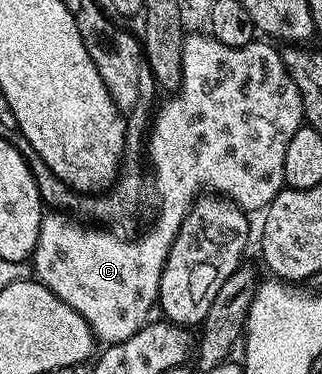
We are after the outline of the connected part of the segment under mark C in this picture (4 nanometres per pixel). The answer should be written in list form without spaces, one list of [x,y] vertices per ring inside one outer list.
[[[188,32],[184,36],[181,83],[168,96],[171,98],[154,110],[146,135],[145,157],[149,162],[150,180],[155,180],[155,197],[159,200],[155,222],[136,241],[119,241],[118,232],[103,227],[88,227],[66,212],[51,211],[44,216],[37,235],[33,254],[34,276],[47,285],[57,299],[69,303],[73,311],[80,313],[95,333],[96,342],[104,346],[121,343],[148,324],[152,316],[151,308],[154,310],[159,300],[161,271],[167,262],[171,244],[185,215],[200,194],[210,191],[222,195],[244,211],[266,210],[280,189],[284,188],[285,147],[305,124],[301,95],[278,48],[234,49],[217,45],[214,37],[203,33]]]

